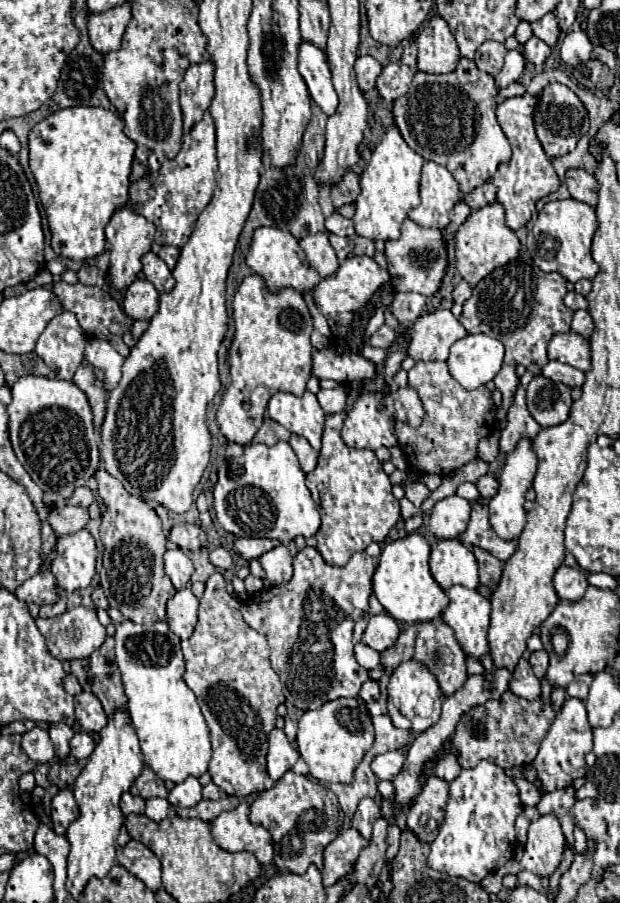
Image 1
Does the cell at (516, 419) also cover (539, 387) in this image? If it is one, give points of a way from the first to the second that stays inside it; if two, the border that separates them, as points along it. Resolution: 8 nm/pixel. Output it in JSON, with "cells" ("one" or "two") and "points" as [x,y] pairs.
{"cells":"two","points":[[526,387],[524,400],[527,402],[528,414],[531,414],[531,417],[535,419],[535,421],[539,423],[539,425],[542,428]]}

